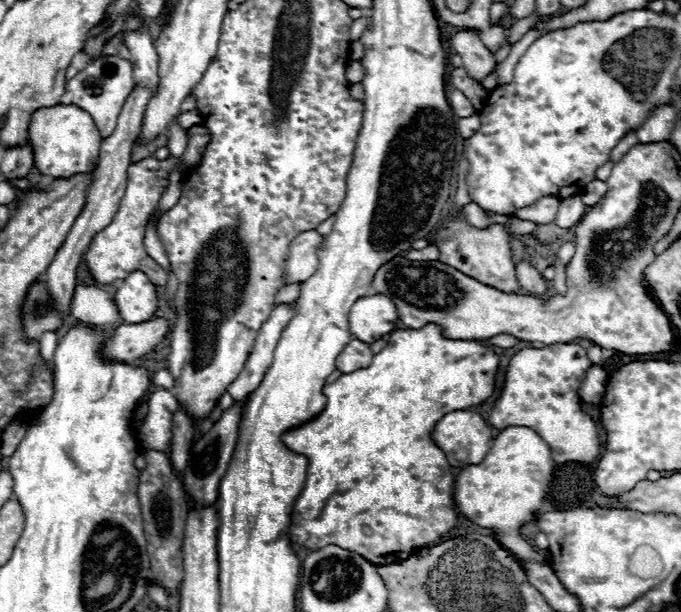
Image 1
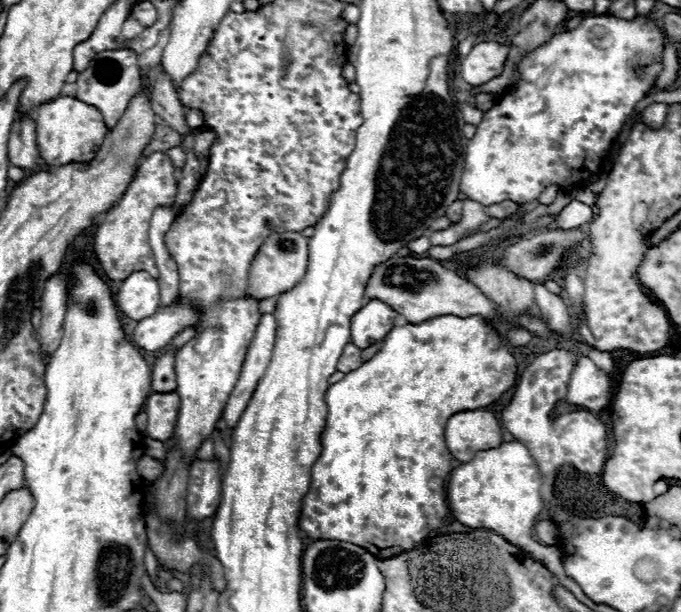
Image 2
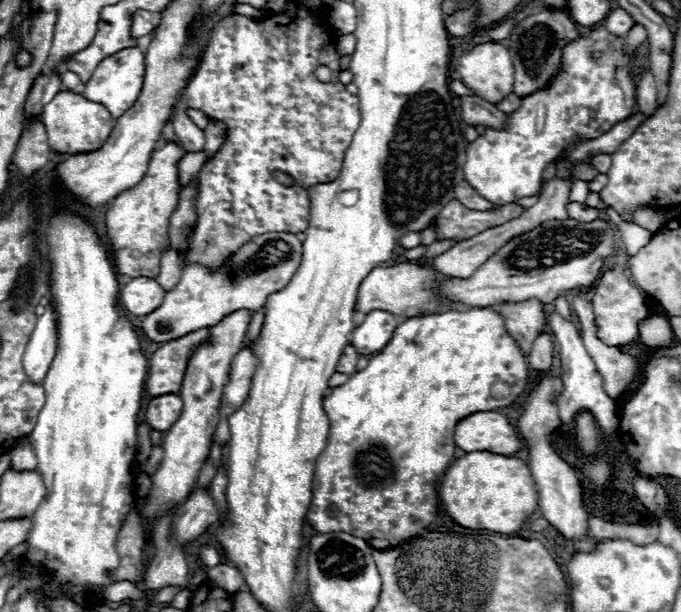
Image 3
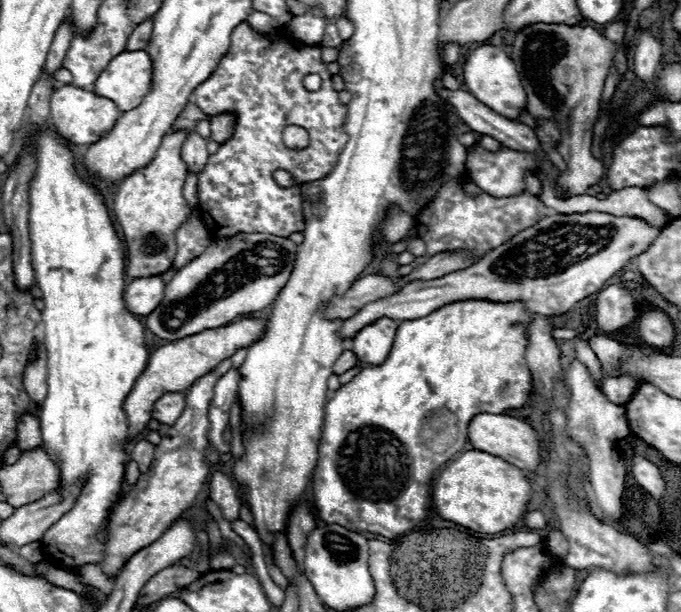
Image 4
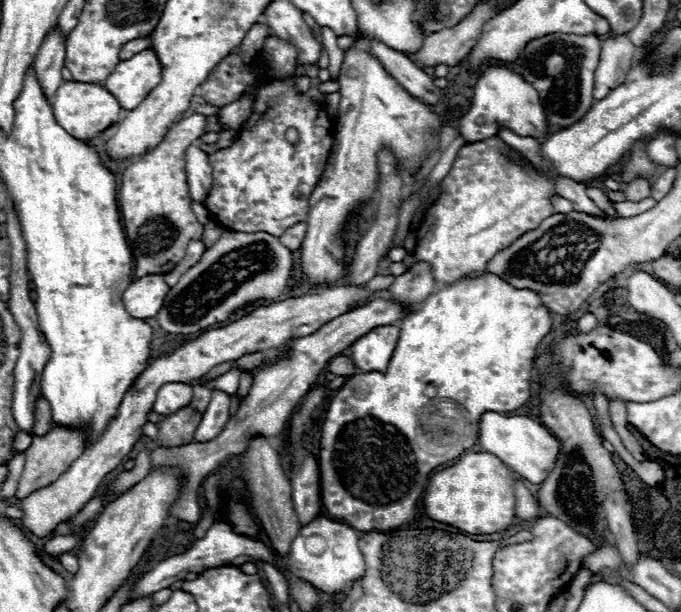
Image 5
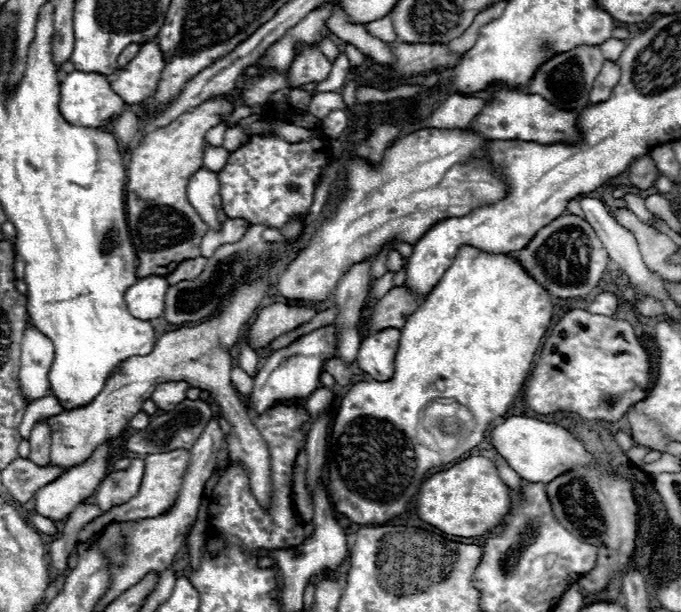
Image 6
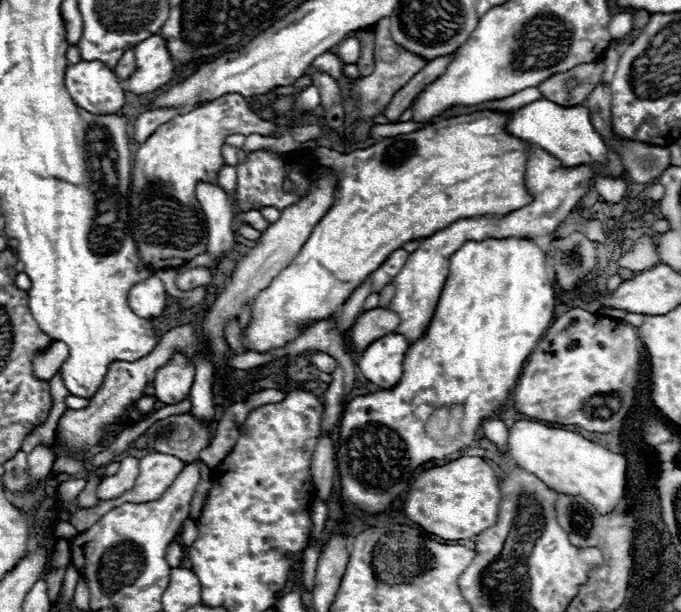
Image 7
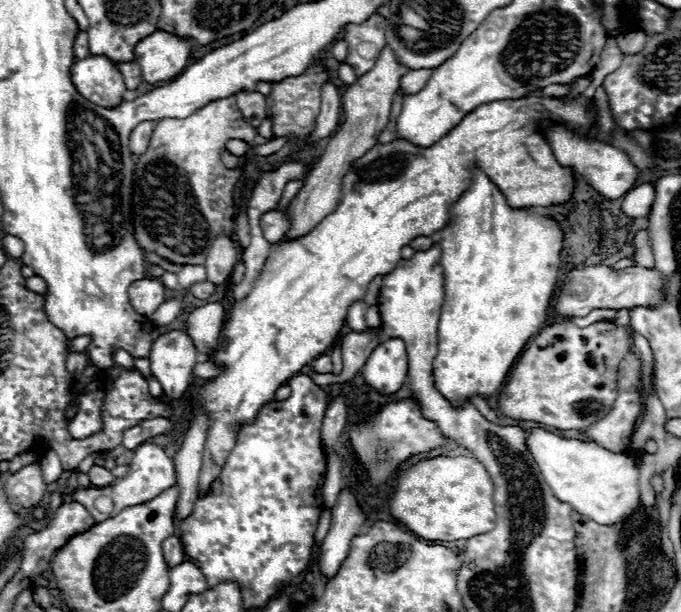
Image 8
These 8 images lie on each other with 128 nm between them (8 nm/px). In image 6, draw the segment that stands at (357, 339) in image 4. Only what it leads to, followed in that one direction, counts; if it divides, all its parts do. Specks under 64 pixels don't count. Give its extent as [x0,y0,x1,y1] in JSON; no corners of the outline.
[356,328,398,382]

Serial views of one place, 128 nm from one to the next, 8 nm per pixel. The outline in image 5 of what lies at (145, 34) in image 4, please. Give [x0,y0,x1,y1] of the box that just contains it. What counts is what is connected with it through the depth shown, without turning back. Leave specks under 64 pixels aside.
[120,38,150,60]

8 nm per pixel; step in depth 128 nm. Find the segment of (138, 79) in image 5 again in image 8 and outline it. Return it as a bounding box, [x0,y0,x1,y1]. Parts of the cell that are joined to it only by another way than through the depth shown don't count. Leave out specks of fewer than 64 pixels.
[136,30,192,82]

